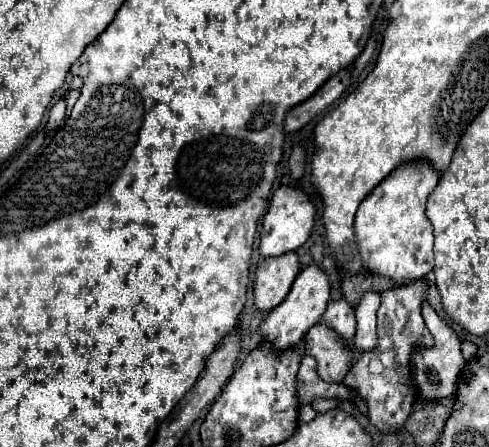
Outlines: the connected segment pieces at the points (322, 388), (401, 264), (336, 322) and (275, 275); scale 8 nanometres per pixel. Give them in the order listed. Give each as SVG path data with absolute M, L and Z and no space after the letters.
M306 355L302 359L300 371L298 371L298 383L296 383L296 393L302 405L308 405L308 399L316 399L316 397L340 397L344 401L348 401L350 397L350 389L342 387L340 383L326 383L318 377L316 371L316 361Z
M406 163L404 167L398 167L384 179L384 183L378 183L364 203L360 203L356 213L356 241L360 245L360 257L364 261L364 271L372 271L376 275L386 275L396 281L404 279L424 279L432 267L434 267L434 253L432 253L432 225L426 217L426 199L428 193L436 187L440 173L436 169L428 167L428 163Z
M344 297L334 299L328 303L328 309L324 313L324 321L346 341L354 339L356 333L356 317L354 307L348 307L348 301Z
M284 253L264 259L256 269L254 299L260 311L272 311L288 295L296 275L300 273L300 261L296 253Z

